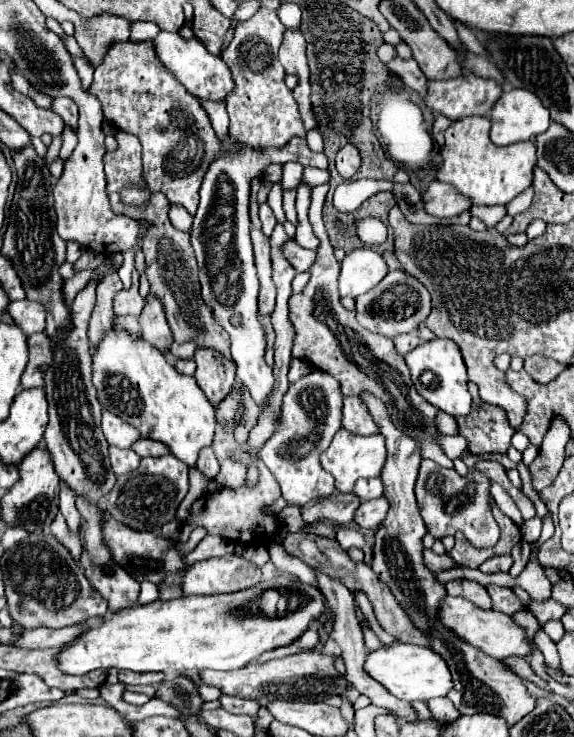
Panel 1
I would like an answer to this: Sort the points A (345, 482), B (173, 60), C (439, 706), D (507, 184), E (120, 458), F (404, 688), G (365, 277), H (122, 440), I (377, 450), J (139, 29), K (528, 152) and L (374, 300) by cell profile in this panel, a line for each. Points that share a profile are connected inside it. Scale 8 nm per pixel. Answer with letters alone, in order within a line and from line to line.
A I
B
C
D K
E
F
G
H
J
L

